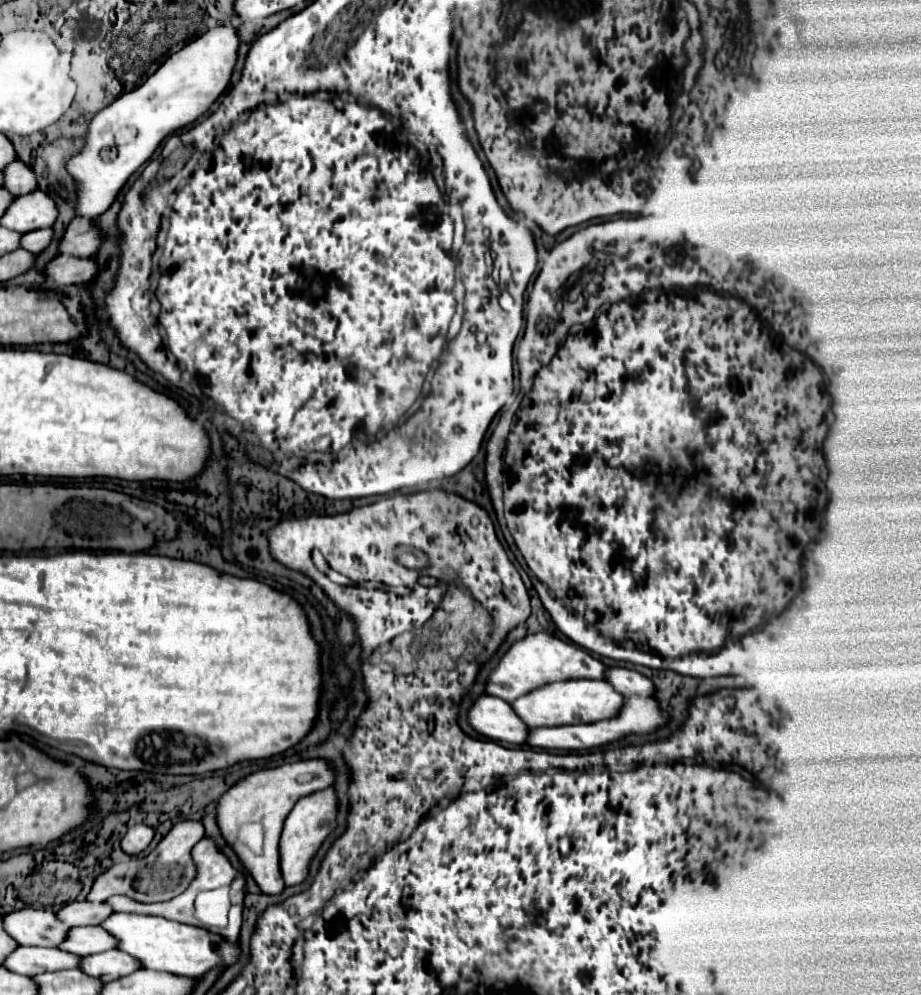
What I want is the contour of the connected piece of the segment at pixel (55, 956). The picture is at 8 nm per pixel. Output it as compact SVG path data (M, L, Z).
M18 947L4 963L6 969L20 973L20 975L40 975L46 971L62 971L62 969L74 969L82 961L80 955L62 951L58 947L54 949L42 949L42 947Z

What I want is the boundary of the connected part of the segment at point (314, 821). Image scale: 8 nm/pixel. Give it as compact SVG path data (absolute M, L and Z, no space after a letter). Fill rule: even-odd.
M332 787L310 793L294 805L294 809L290 811L284 823L284 831L280 839L280 867L282 867L282 877L286 881L286 887L296 887L304 883L312 857L316 855L324 839L336 829L336 817L338 817L338 795L336 789Z

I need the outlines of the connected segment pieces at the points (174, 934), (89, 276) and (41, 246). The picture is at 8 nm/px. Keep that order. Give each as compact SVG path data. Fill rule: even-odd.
M114 913L102 923L102 927L120 941L118 949L136 957L146 969L154 971L168 971L184 977L202 977L206 975L206 971L232 967L240 959L238 941L230 943L208 929L182 925L178 921L170 921L156 915L152 917L136 913Z
M58 255L54 261L48 263L46 275L58 279L62 285L80 285L80 283L90 283L98 275L100 265L88 257L68 257L68 255Z
M52 227L38 229L38 231L30 231L30 233L26 233L22 237L22 249L28 249L32 253L40 253L40 251L44 251L50 245L52 237L54 237Z

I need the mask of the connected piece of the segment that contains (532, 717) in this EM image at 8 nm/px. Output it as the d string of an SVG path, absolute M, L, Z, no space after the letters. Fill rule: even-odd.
M566 681L566 683L550 683L544 685L512 703L514 711L520 719L530 727L558 727L562 723L596 723L598 719L606 719L610 715L618 715L618 707L622 707L622 695L610 687L606 681Z

